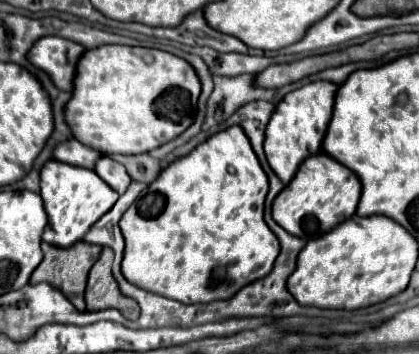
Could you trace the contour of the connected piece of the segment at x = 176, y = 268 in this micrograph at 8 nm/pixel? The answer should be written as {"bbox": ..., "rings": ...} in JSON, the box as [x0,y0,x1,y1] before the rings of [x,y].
{"bbox":[119,127,279,305],"rings":[[[229,127],[209,137],[187,157],[165,167],[121,217],[119,227],[125,239],[121,271],[125,279],[149,293],[191,305],[229,299],[241,287],[265,277],[279,255],[279,241],[263,221],[267,189],[267,175],[241,127]]]}

